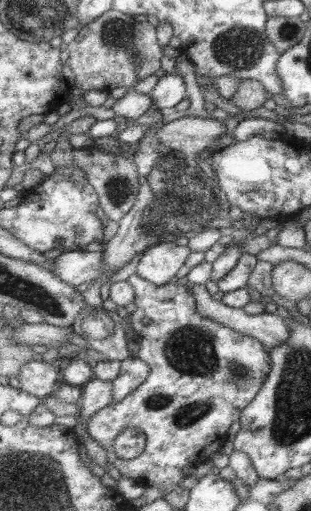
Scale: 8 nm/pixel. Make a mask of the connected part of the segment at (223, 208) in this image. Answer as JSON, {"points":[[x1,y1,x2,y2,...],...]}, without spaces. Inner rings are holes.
{"points":[[152,102,142,116,134,119,140,126,148,126,148,130,139,140,138,150,132,155,139,187,134,204,117,222,119,225,116,234,104,244,101,260,103,270,98,278,93,278,93,283,105,283,108,277,126,265,137,252,146,250,156,242,174,242,177,238,189,239,209,228,230,227,238,230,242,226,240,220,230,219,230,206,226,195,216,180,204,175,194,157,184,156,158,142,155,134,163,125,160,123,161,118,162,112]]}

